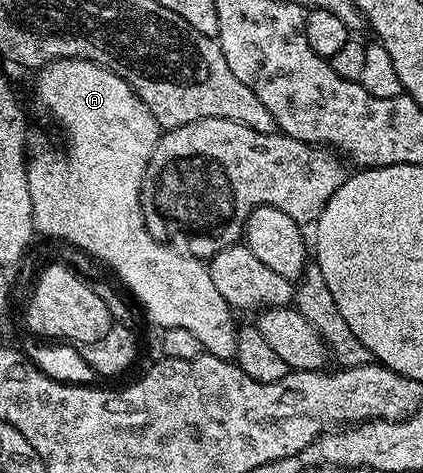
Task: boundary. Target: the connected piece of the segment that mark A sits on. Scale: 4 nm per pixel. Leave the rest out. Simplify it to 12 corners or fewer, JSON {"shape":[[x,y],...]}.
{"shape":[[91,59],[38,68],[67,148],[32,142],[31,222],[100,259],[154,326],[230,360],[208,264],[158,243],[139,190],[161,134]]}

